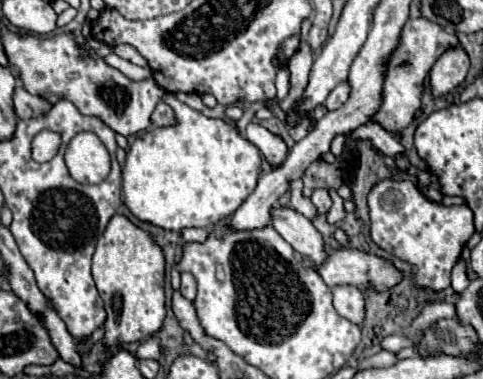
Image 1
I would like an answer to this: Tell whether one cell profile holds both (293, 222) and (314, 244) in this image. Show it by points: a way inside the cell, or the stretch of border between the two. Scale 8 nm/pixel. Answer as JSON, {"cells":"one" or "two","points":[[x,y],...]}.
{"cells":"one","points":[[304,234]]}

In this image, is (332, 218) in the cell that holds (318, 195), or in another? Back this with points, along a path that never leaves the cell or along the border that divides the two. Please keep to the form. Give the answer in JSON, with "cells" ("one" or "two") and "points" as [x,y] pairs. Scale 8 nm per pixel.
{"cells":"two","points":[[327,214],[330,211],[330,208],[333,204],[328,190]]}

